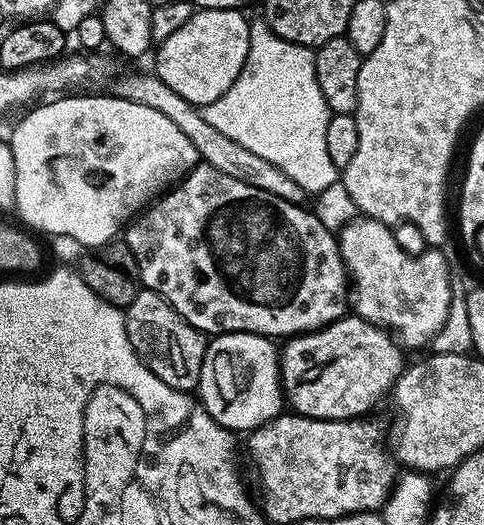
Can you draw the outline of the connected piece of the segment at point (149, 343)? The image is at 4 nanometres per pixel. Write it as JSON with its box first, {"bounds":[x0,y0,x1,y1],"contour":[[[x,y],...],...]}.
{"bounds":[125,290,208,392],"contour":[[[139,290],[138,296],[130,307],[125,308],[126,332],[128,341],[132,341],[132,349],[139,359],[164,385],[177,391],[193,392],[198,385],[200,369],[204,361],[204,353],[208,342],[207,336],[197,331],[168,300],[160,298],[154,291]]]}

